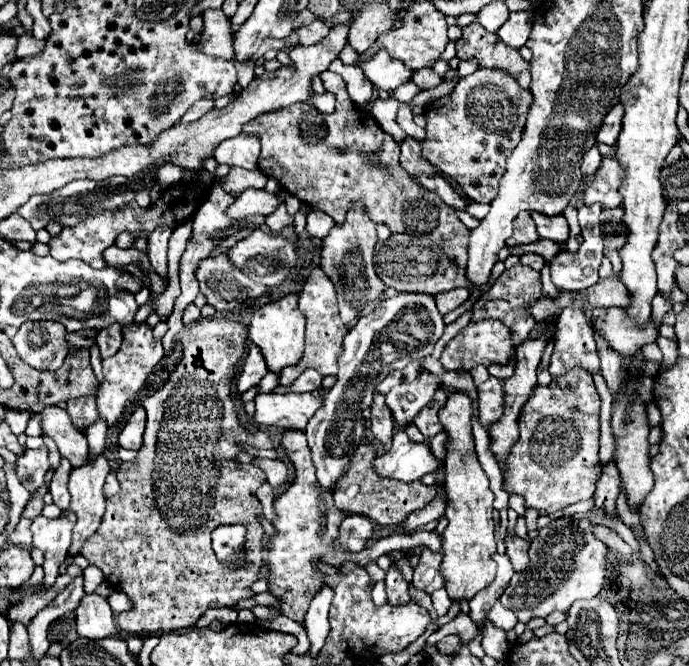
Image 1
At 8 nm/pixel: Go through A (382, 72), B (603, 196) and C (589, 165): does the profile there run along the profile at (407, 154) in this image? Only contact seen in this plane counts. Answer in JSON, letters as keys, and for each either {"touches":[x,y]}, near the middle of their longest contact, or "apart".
{"A":"apart","B":"apart","C":"apart"}

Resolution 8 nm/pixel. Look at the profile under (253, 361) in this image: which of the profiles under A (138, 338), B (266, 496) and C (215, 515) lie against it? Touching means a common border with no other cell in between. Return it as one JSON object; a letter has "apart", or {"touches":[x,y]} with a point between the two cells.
{"A":"apart","B":"apart","C":{"touches":[243,355]}}

